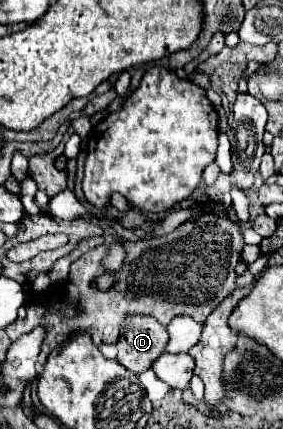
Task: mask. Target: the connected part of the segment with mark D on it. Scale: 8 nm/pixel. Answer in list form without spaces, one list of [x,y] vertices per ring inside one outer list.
[[[131,314],[123,320],[121,338],[117,342],[119,348],[119,364],[127,370],[141,374],[151,368],[151,364],[165,352],[169,342],[167,328],[155,322],[151,316]]]

